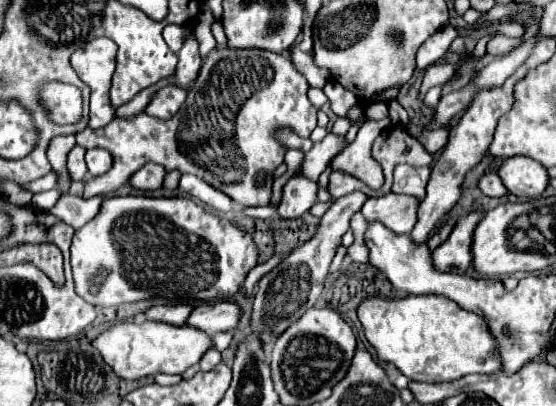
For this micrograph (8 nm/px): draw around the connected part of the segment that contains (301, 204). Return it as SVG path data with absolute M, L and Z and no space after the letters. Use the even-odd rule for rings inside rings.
M295 175L283 187L283 197L277 213L285 219L299 217L305 211L309 211L315 201L317 201L317 183L303 175Z

